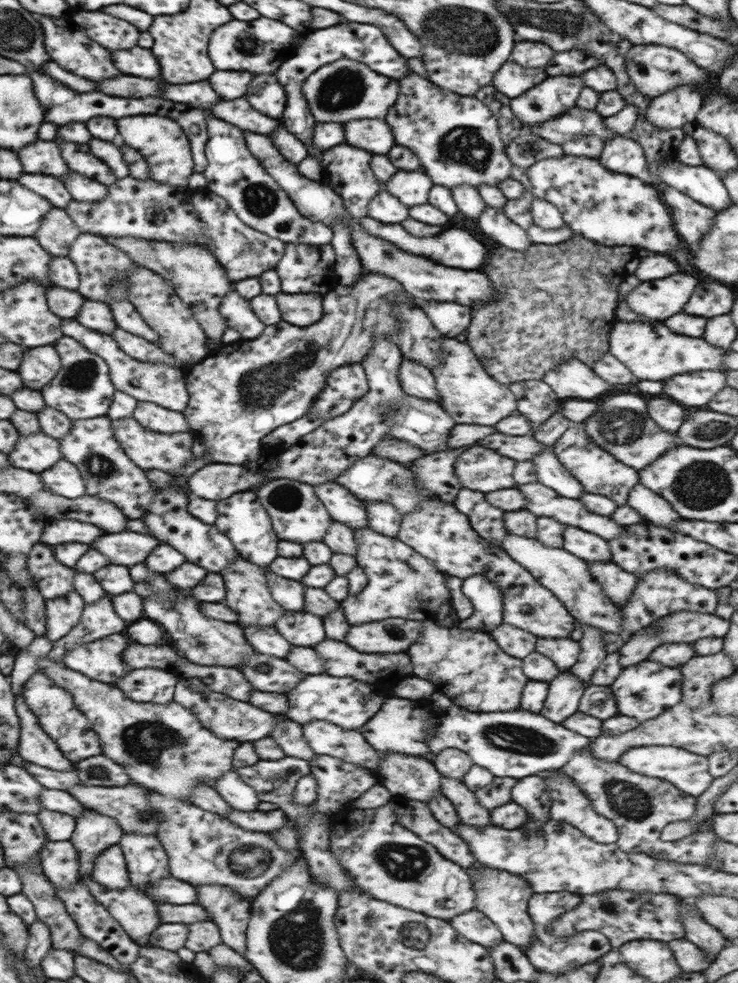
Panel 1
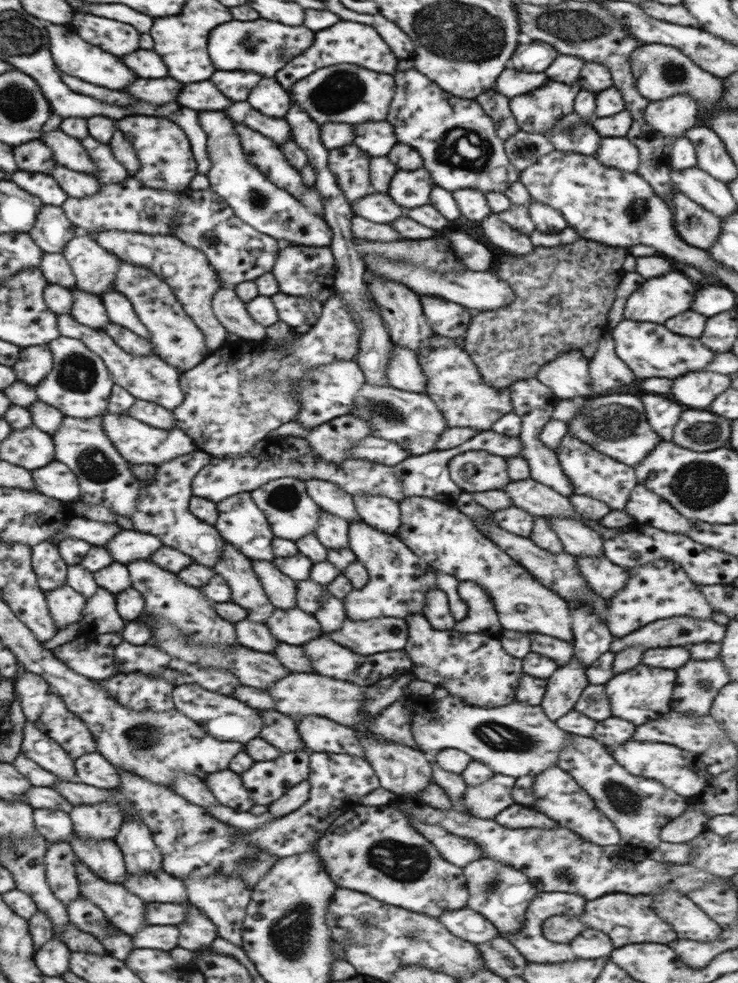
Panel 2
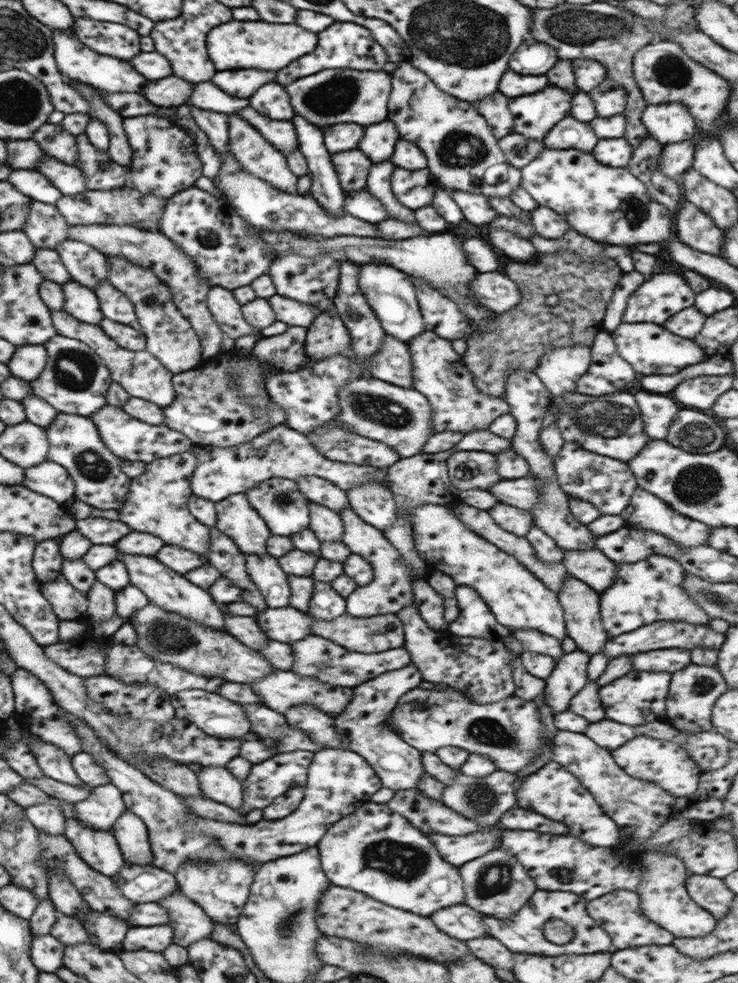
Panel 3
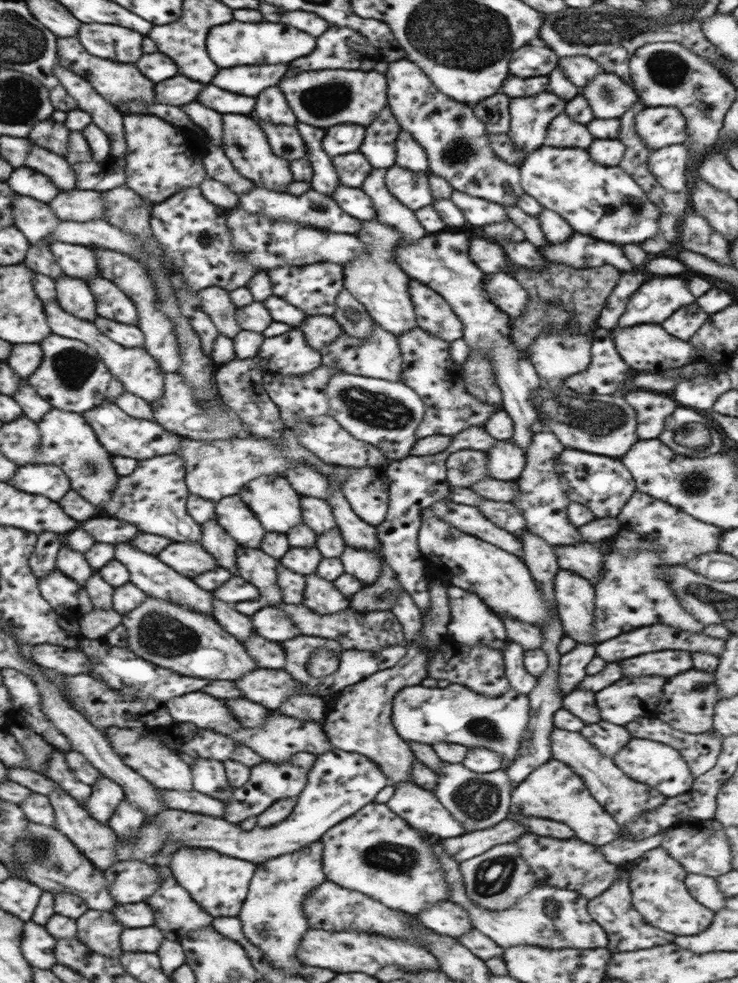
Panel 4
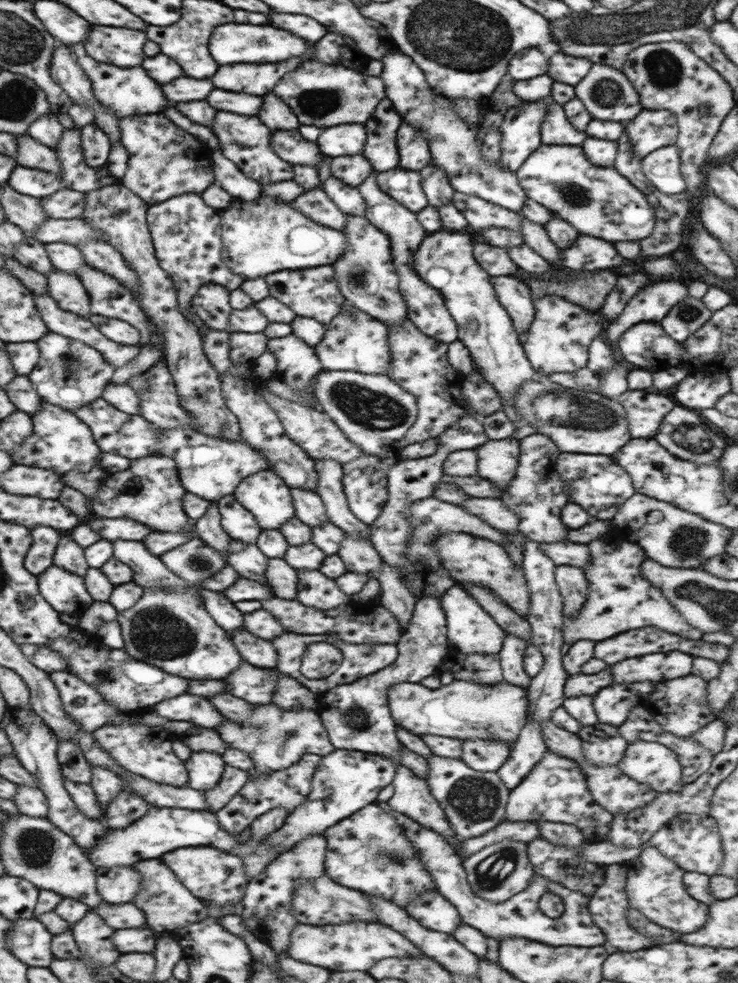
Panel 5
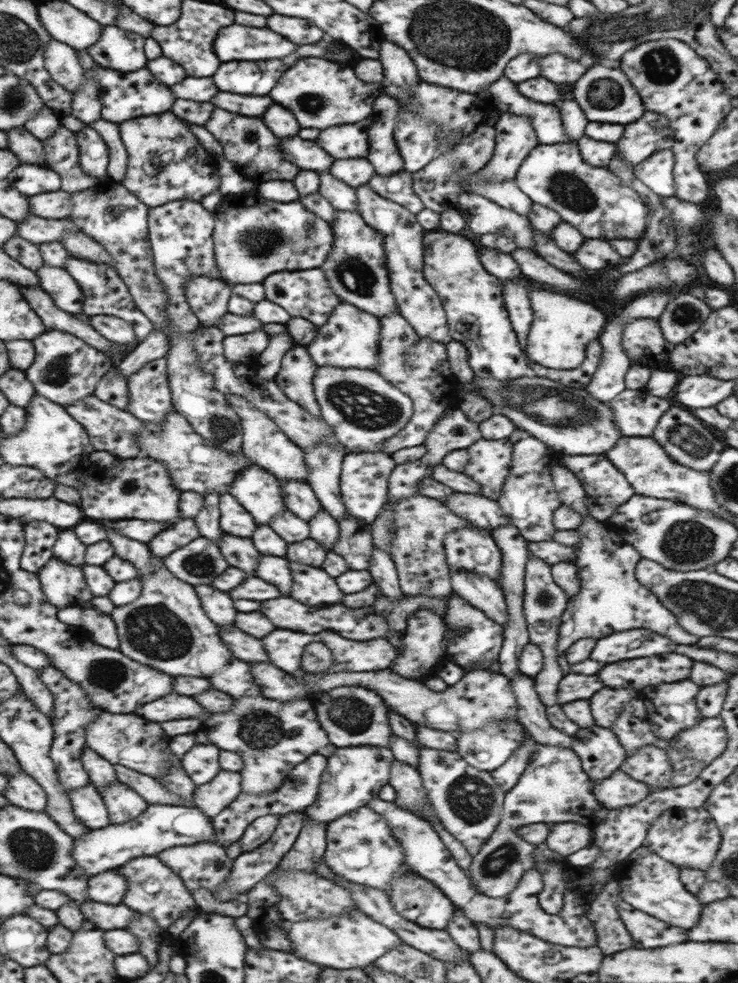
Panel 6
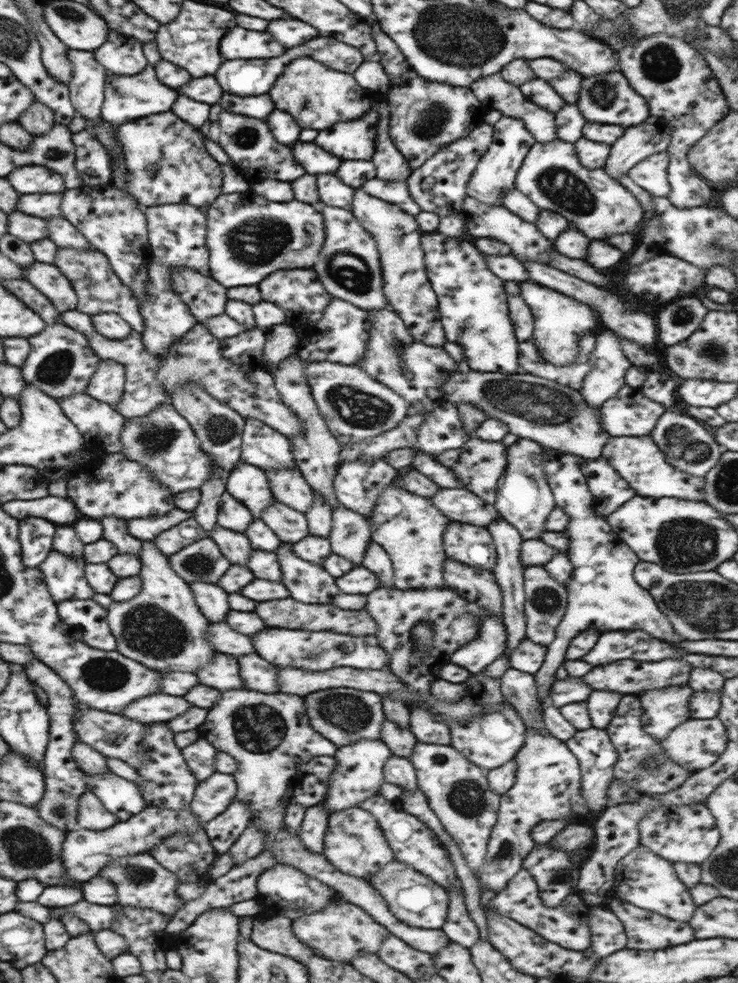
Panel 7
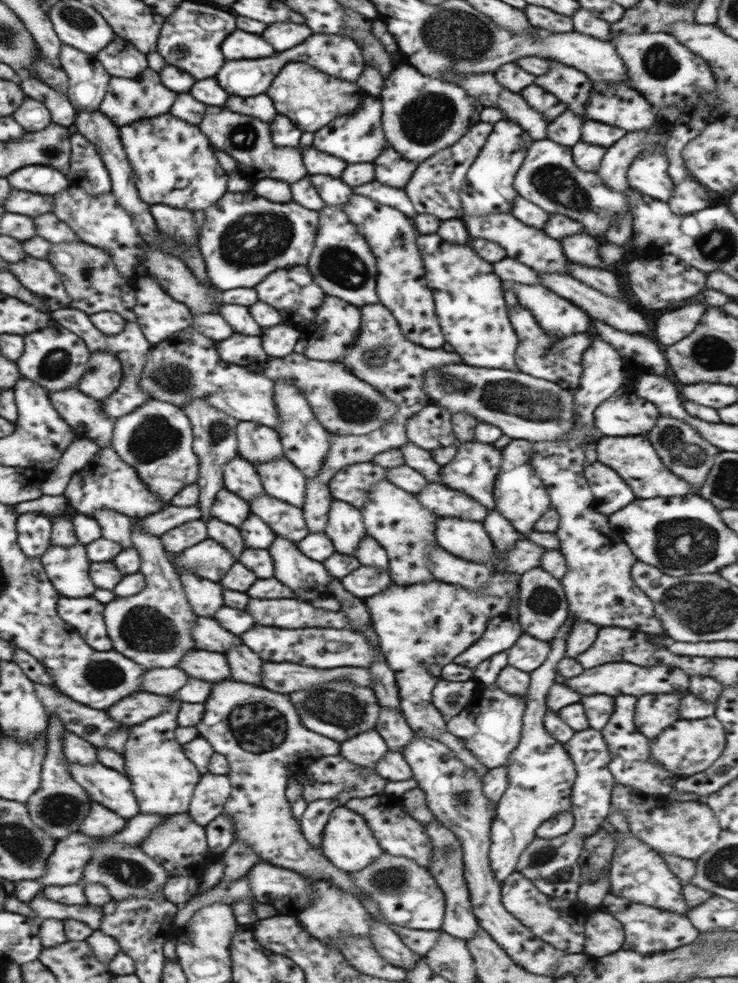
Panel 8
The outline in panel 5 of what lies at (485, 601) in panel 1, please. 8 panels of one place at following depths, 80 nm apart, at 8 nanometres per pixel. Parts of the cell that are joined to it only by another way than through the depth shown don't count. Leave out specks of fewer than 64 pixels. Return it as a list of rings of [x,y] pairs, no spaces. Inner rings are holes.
[[[455,585],[448,589],[441,597],[442,609],[446,614],[447,621],[447,647],[458,649],[462,655],[474,654],[496,654],[499,655],[502,649],[504,638],[507,633],[496,624],[494,618],[487,614],[474,597],[468,595],[464,588]]]

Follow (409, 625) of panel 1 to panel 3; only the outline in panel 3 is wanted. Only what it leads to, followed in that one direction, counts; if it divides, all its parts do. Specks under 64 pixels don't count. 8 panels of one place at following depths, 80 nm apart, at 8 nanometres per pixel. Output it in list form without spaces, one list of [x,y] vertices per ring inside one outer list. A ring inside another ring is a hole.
[[[345,613],[336,620],[316,620],[312,618],[311,633],[315,636],[326,638],[349,652],[360,652],[361,654],[373,654],[392,650],[392,648],[402,648],[405,644],[403,623],[394,613],[370,616],[370,618],[354,618]]]

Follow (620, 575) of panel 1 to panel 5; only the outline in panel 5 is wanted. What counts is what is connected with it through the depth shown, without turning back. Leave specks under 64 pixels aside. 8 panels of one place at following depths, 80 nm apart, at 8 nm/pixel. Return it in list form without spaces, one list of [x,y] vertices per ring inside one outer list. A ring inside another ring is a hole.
[[[562,541],[555,543],[541,543],[541,550],[546,556],[550,556],[556,565],[570,565],[581,568],[586,572],[585,568],[589,566],[589,550],[587,544],[578,544],[576,542]]]

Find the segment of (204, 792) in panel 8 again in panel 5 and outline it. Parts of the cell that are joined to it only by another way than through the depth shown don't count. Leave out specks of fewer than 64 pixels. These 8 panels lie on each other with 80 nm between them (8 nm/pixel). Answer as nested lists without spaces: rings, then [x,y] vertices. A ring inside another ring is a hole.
[[[226,764],[220,780],[211,789],[203,791],[206,802],[209,804],[209,811],[211,813],[220,812],[248,781],[249,773],[246,770]]]

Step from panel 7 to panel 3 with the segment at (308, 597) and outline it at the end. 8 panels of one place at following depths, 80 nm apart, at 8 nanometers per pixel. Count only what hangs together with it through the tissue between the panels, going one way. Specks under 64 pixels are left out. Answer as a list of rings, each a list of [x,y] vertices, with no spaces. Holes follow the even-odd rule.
[[[314,581],[314,594],[306,614],[316,620],[336,620],[346,613],[346,600],[332,590],[330,583]]]

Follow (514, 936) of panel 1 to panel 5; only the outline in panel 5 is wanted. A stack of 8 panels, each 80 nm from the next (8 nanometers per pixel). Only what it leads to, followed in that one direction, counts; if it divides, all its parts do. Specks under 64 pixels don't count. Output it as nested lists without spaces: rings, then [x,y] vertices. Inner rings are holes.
[[[503,840],[489,844],[462,862],[467,874],[468,882],[476,896],[484,897],[490,902],[504,902],[511,896],[522,892],[535,875],[535,870],[528,856],[526,856],[527,843],[517,840]]]

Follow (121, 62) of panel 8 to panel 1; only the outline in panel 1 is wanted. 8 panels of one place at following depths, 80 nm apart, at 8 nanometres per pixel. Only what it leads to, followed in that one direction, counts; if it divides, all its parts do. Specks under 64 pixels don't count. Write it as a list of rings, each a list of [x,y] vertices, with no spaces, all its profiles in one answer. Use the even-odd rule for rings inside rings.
[[[78,12],[74,14],[74,22],[86,30],[90,40],[108,50],[128,50],[138,44],[140,32],[136,26],[104,12]]]

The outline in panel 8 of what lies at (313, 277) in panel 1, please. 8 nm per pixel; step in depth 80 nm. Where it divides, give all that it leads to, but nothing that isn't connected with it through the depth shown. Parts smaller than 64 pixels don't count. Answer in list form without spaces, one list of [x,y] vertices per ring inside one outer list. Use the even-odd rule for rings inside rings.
[[[296,265],[281,268],[264,277],[261,283],[256,284],[254,290],[260,301],[273,306],[281,314],[282,322],[299,327],[314,320],[317,308],[322,304],[325,292],[313,281],[307,265]]]

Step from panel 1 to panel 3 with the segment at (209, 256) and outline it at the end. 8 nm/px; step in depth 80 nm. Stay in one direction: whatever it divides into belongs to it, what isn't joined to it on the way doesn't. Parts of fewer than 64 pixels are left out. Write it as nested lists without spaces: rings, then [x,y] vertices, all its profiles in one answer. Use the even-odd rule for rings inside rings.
[[[104,223],[89,225],[68,225],[68,239],[86,243],[108,256],[125,258],[128,262],[153,270],[155,275],[170,288],[174,304],[199,336],[203,358],[208,360],[216,356],[226,335],[219,329],[218,323],[206,306],[205,298],[208,289],[212,286],[205,278],[199,276],[195,262],[180,247],[176,247],[168,237],[157,231]]]

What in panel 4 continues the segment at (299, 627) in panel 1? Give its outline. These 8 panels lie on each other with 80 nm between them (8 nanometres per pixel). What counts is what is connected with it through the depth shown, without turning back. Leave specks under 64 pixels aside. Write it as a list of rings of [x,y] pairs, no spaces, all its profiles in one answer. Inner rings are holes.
[[[264,605],[256,614],[249,617],[255,633],[261,638],[282,643],[300,636],[294,621],[280,609]]]

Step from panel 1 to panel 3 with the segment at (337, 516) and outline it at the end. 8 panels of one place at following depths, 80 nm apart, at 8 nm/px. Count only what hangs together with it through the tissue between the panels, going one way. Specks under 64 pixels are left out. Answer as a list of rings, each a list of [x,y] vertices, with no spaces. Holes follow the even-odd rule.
[[[305,476],[295,481],[299,484],[299,491],[312,502],[327,506],[338,514],[344,507],[348,507],[349,500],[345,491],[329,480],[319,476]]]

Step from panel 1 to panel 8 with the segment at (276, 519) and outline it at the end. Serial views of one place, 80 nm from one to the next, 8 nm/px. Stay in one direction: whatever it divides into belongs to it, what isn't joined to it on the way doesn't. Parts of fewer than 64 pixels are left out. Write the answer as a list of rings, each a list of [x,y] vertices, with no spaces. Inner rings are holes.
[[[240,454],[224,463],[223,481],[228,490],[248,502],[265,492],[255,465]]]

